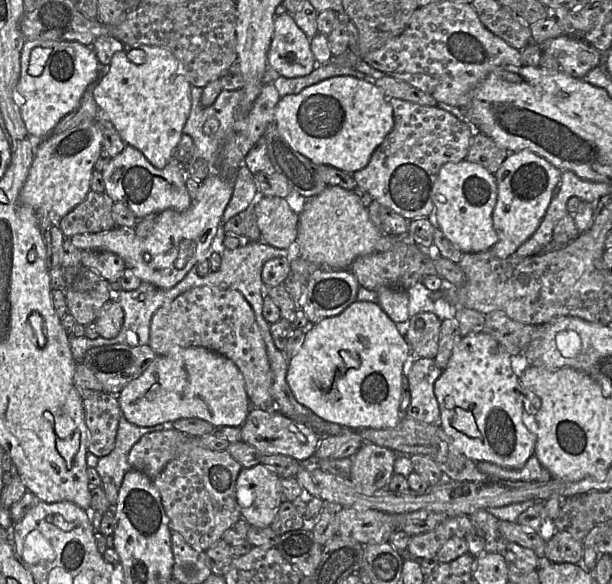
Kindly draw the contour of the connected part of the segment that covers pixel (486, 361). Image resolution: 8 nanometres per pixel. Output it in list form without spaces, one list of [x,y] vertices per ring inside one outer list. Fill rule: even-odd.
[[[485,332],[461,337],[452,350],[445,369],[434,383],[439,411],[439,426],[452,444],[467,458],[489,462],[508,469],[519,469],[534,455],[536,435],[523,424],[522,385],[511,366],[511,355]]]

